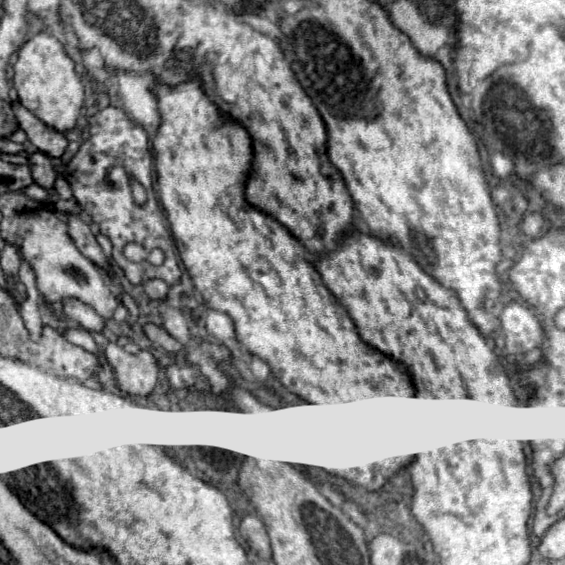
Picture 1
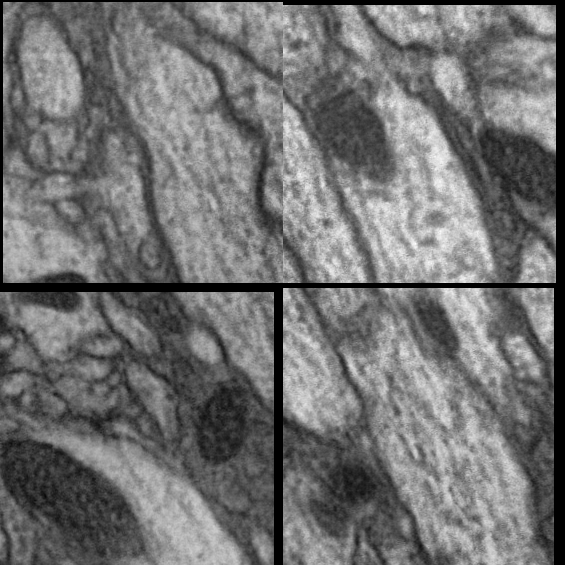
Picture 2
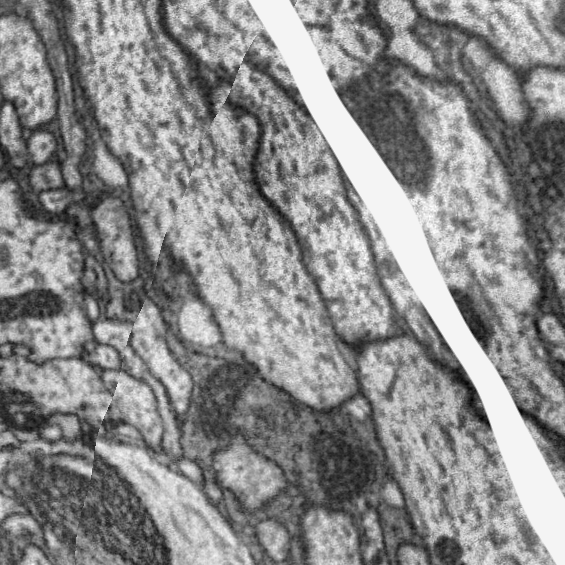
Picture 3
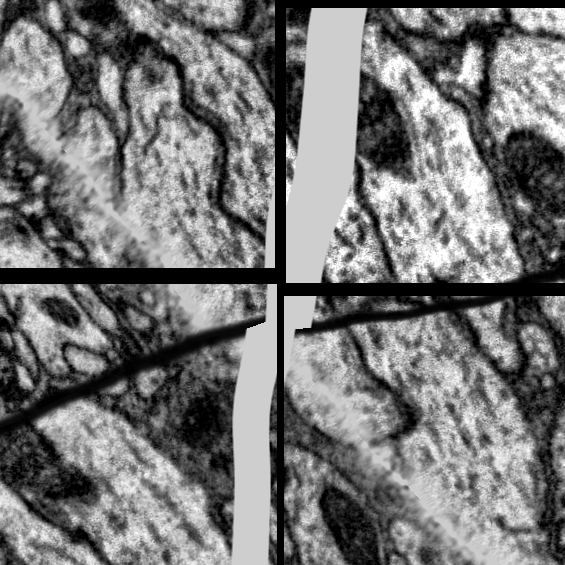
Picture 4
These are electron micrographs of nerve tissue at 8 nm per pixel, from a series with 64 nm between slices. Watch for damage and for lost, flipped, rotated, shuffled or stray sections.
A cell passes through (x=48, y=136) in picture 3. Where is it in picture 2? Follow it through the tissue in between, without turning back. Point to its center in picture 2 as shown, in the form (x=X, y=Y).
(x=62, y=136)

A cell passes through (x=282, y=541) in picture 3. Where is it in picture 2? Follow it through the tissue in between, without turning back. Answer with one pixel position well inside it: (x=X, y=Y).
(x=267, y=553)

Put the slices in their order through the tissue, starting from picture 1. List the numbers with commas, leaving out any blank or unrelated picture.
1, 4, 2, 3

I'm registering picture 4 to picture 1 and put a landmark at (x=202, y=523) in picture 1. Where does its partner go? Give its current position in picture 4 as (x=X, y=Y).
(x=176, y=507)

